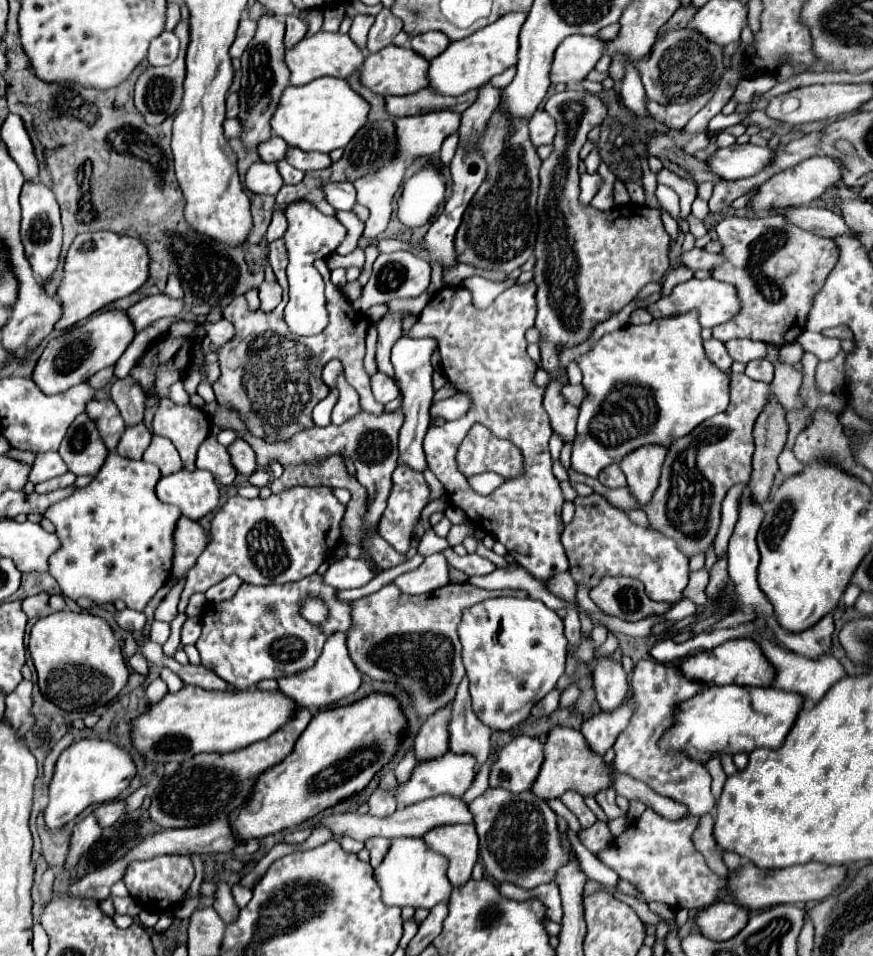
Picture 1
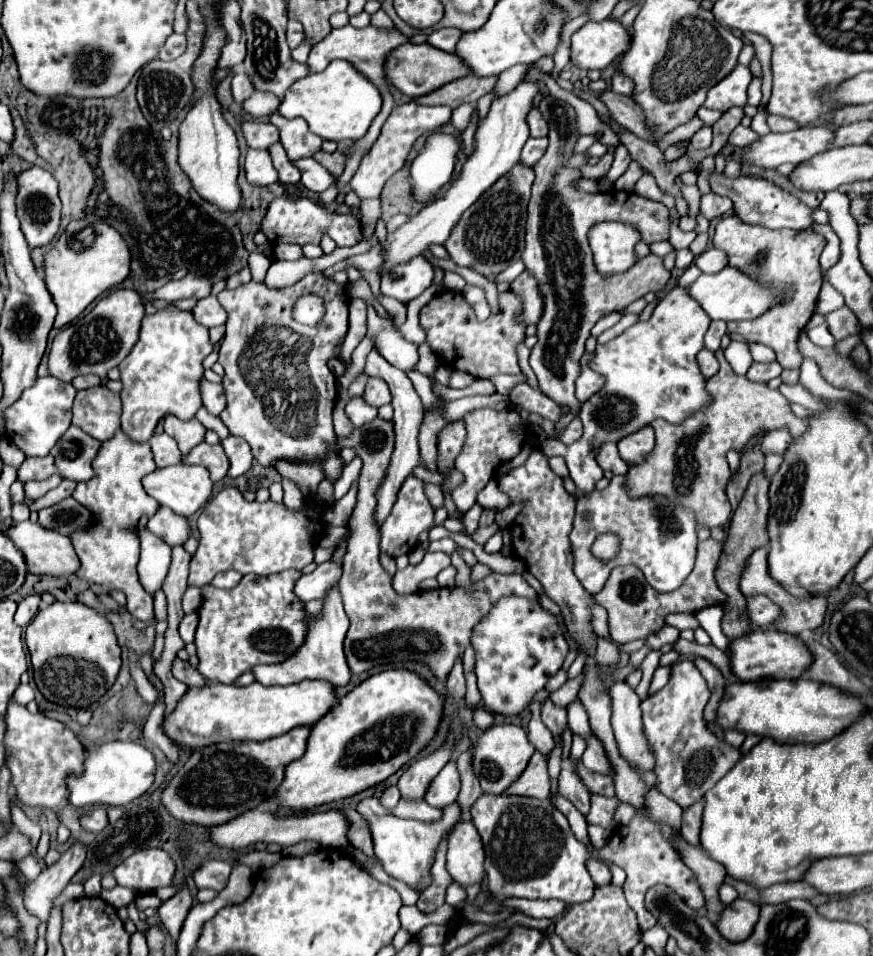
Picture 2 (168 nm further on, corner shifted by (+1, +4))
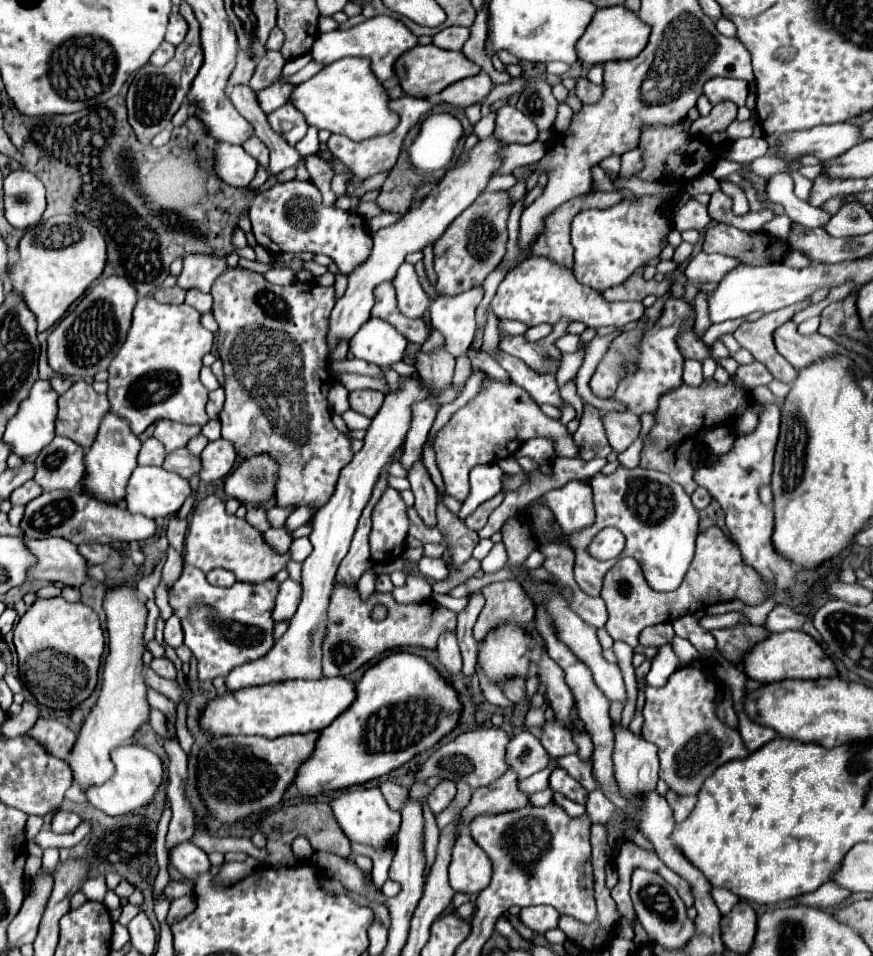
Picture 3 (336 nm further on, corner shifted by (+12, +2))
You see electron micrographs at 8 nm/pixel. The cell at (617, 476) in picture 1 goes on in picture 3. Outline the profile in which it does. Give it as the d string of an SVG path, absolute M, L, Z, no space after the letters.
M591 404L583 406L583 416L577 432L573 434L575 444L581 448L579 458L591 460L591 458L607 458L611 454L611 444L607 442L605 428L599 416L599 410Z

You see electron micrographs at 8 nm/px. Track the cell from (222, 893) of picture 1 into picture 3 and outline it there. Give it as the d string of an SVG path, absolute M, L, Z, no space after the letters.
M191 842L177 844L169 850L169 864L191 882L197 878L197 874L203 874L211 866L207 854Z

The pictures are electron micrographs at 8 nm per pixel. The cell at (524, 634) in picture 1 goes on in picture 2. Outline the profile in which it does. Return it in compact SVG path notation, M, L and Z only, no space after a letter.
M522 596L500 598L474 626L470 644L476 654L478 690L484 708L500 716L516 716L526 710L534 694L562 668L568 654L568 642L556 616L544 610L538 600Z

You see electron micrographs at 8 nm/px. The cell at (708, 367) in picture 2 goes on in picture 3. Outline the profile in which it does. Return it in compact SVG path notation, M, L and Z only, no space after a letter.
M685 360L683 384L687 384L687 386L701 386L701 384L703 384L701 362L697 362L697 360Z

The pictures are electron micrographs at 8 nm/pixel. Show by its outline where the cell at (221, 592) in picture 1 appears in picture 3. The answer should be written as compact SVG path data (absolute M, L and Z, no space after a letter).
M213 568L213 570L207 574L207 580L209 580L213 586L233 586L233 584L235 584L233 572L229 572L229 570L225 570L225 568Z

